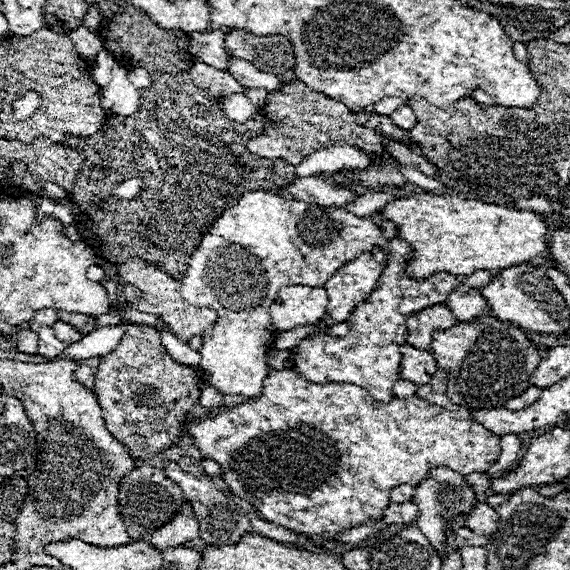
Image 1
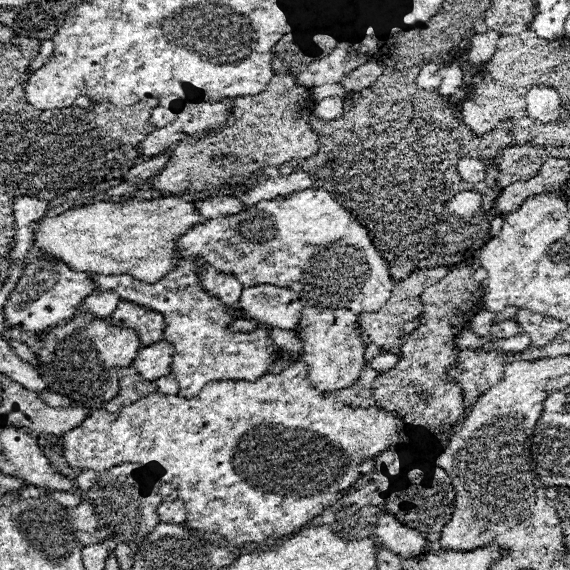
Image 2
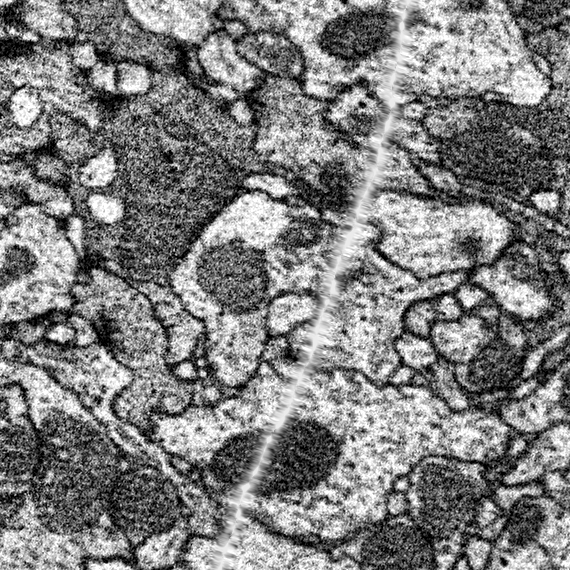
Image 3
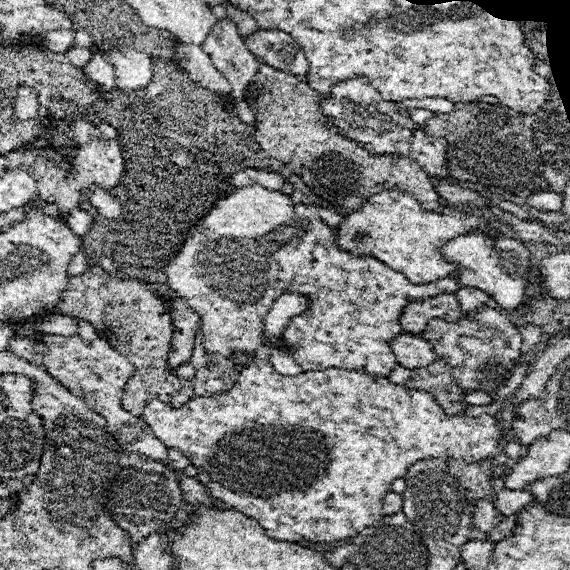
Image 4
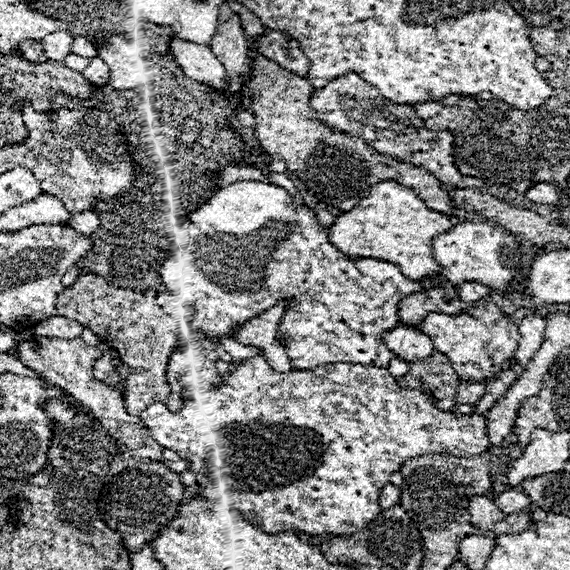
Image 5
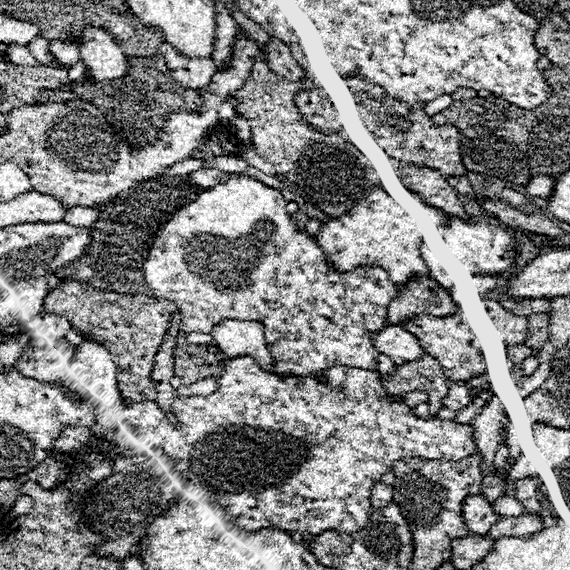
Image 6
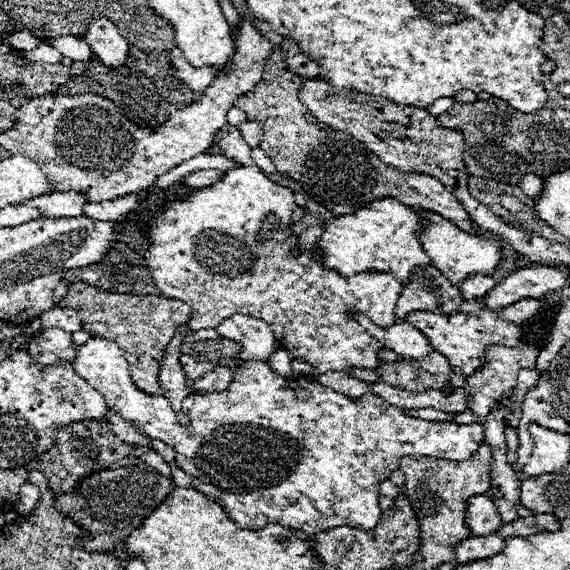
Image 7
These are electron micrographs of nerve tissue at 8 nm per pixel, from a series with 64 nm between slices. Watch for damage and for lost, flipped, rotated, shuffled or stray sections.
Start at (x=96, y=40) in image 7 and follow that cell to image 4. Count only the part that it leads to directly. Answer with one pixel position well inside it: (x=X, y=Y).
(x=133, y=70)

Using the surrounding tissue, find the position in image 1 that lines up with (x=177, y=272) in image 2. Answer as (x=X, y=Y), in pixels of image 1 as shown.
(x=392, y=272)

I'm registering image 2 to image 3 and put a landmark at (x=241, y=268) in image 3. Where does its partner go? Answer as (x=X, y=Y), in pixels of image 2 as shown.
(x=327, y=264)

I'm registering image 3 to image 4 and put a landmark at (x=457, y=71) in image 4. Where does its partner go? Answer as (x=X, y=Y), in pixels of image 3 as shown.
(x=458, y=67)

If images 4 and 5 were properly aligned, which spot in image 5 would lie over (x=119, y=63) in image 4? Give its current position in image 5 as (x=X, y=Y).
(x=120, y=66)

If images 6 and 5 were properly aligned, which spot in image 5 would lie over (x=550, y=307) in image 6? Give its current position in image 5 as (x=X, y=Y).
(x=544, y=311)

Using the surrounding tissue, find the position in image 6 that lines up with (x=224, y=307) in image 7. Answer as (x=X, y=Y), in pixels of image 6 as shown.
(x=213, y=308)

